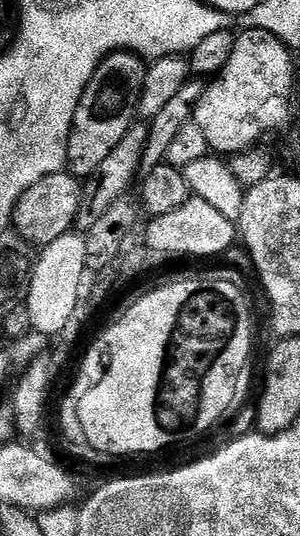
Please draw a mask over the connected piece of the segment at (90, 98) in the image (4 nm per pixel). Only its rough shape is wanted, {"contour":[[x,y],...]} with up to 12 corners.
{"contour":[[113,53],[75,111],[67,169],[88,179],[138,124],[147,65]]}

